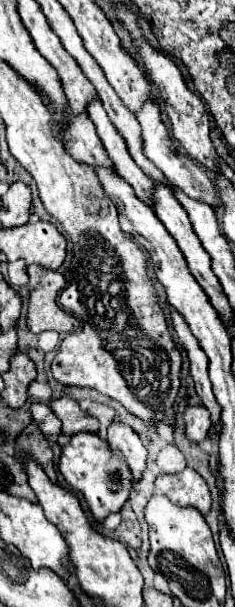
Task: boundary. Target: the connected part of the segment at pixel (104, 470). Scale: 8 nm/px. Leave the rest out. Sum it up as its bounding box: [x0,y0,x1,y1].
[59,432,133,522]

